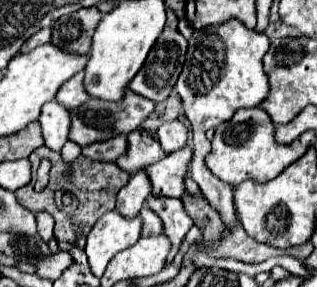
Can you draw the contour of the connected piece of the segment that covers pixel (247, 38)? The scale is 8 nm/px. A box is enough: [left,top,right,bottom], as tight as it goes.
[178,18,270,228]

